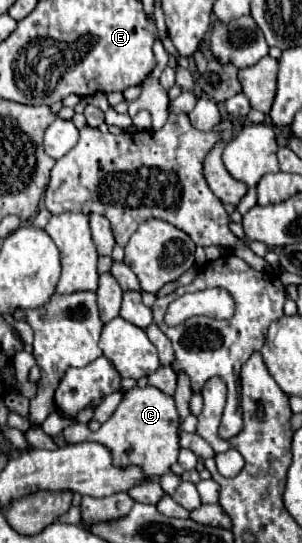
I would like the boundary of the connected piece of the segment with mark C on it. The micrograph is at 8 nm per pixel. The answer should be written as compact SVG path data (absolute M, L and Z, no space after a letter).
M133 387L123 393L121 403L115 413L101 425L99 431L89 431L83 423L73 423L63 429L63 439L67 443L97 441L111 449L115 465L139 465L143 467L147 479L161 477L177 461L179 453L179 413L173 395L161 393L157 387Z

